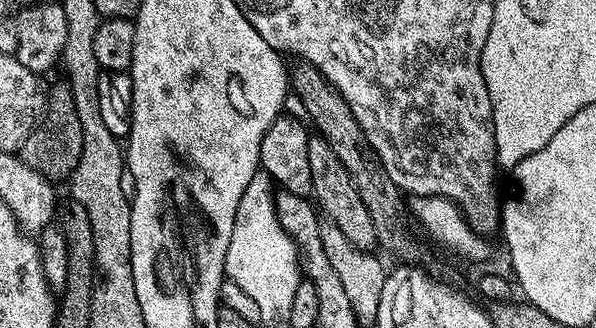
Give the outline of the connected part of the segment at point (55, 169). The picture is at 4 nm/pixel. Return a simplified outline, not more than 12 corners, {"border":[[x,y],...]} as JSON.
{"border":[[67,81],[46,94],[42,124],[18,151],[52,183],[82,156],[82,120]]}

